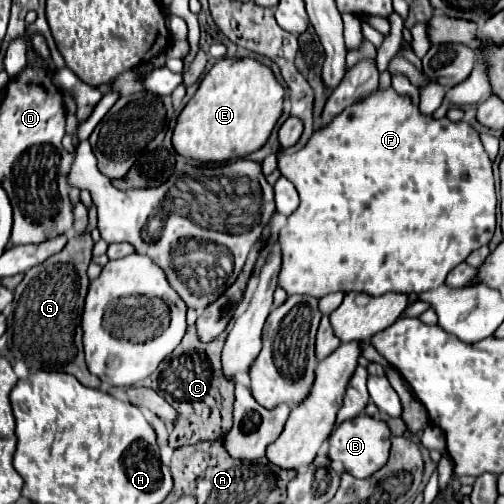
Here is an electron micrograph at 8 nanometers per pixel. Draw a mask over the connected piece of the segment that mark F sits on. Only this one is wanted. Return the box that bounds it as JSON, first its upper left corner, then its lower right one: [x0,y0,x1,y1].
[277,88,495,298]

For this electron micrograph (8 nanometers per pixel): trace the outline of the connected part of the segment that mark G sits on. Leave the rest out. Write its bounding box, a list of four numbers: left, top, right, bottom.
[7,208,101,388]

